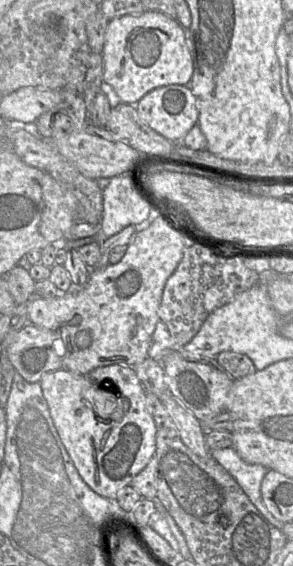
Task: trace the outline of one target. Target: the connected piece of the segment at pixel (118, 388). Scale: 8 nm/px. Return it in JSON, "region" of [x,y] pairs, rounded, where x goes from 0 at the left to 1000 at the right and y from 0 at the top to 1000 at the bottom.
{"region":[[[382,643],[324,650],[311,657],[276,663],[239,657],[225,652],[201,652],[191,655],[150,659],[133,677],[143,686],[147,700],[160,710],[164,723],[191,761],[239,806],[259,830],[283,850],[331,873],[369,882],[399,882],[406,869],[430,859],[444,857],[451,846],[481,834],[526,806],[532,797],[532,753],[529,746],[498,719],[498,689],[474,673],[457,650]]]}

